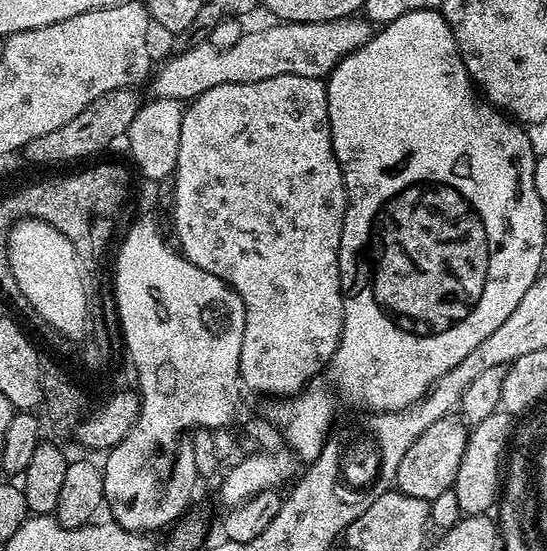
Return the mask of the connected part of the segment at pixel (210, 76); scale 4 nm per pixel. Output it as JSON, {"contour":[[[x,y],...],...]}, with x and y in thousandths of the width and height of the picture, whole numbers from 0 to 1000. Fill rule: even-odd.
{"contour":[[[638,31],[587,42],[505,38],[499,44],[499,49],[490,49],[484,56],[455,54],[426,85],[395,87],[382,74],[369,74],[360,85],[303,109],[294,122],[291,116],[276,145],[276,151],[280,149],[276,171],[289,180],[311,176],[349,183],[377,169],[377,162],[391,162],[391,154],[463,151],[486,147],[486,140],[517,136],[592,143],[612,125],[618,111],[625,111],[625,103],[647,96],[647,89],[660,85],[684,62],[673,36],[664,31]]]}

